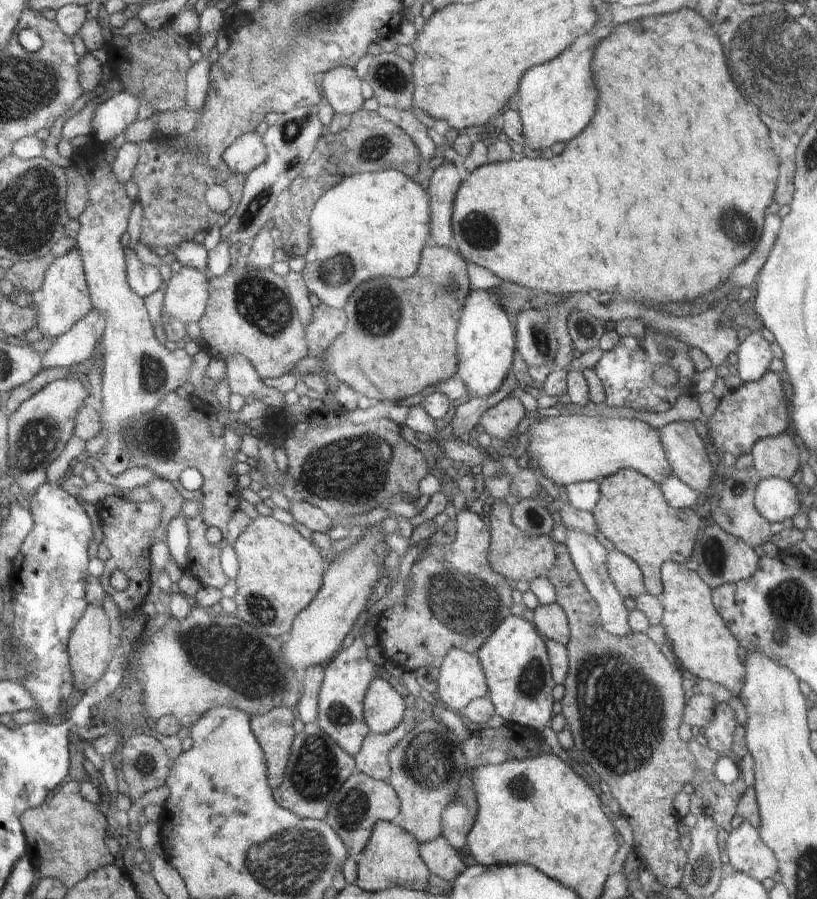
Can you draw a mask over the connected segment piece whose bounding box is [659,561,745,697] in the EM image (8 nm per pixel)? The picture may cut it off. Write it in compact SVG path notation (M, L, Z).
M667 561L662 566L663 592L659 597L663 607L660 620L665 628L667 640L673 645L674 654L680 664L696 677L718 682L727 688L732 696L739 696L744 688L744 666L738 658L738 642L736 636L727 627L726 621L716 612L714 600L710 600L710 585L698 572L688 569L685 565Z

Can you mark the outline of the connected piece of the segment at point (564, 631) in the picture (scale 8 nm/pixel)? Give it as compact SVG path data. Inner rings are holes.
M558 603L539 605L530 613L532 623L545 637L567 645L570 638L569 622L564 609Z

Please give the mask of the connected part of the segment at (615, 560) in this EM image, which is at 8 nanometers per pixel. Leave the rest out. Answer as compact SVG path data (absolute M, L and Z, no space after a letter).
M616 549L607 556L607 569L615 589L624 597L636 598L646 592L643 574L637 562Z

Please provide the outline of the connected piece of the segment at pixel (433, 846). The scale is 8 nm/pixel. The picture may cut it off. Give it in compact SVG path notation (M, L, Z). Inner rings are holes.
M442 835L438 839L420 844L419 852L431 874L438 875L447 881L453 881L467 868L462 861L463 853L453 849Z

